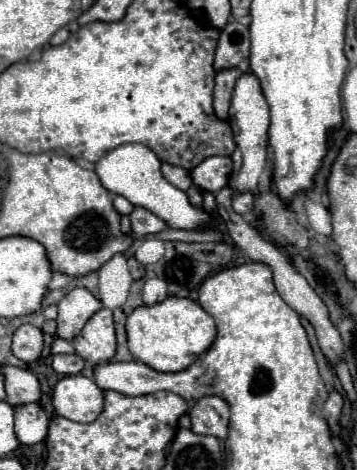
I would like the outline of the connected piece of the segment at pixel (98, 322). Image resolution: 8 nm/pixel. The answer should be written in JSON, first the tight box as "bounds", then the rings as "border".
{"bounds":[75,309,115,365],"border":[[[109,309],[97,311],[87,321],[87,325],[75,337],[75,353],[93,365],[113,359],[115,327],[113,327],[113,313]]]}

